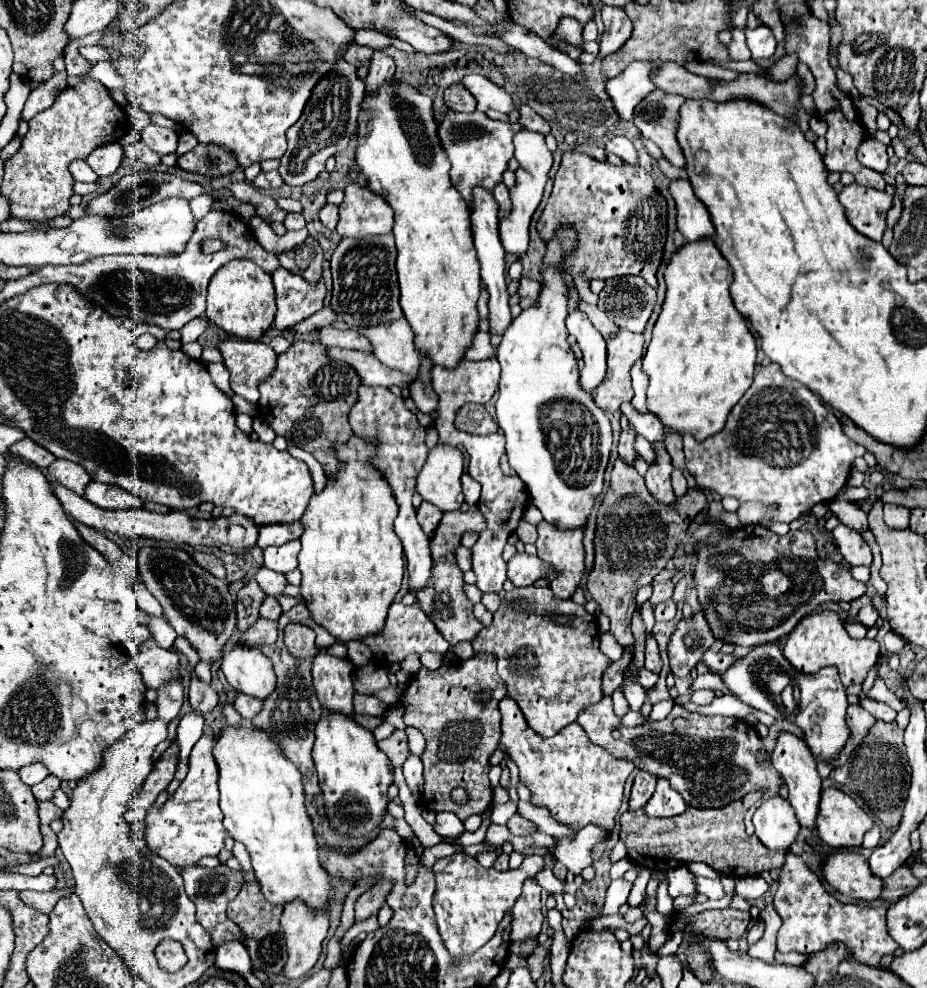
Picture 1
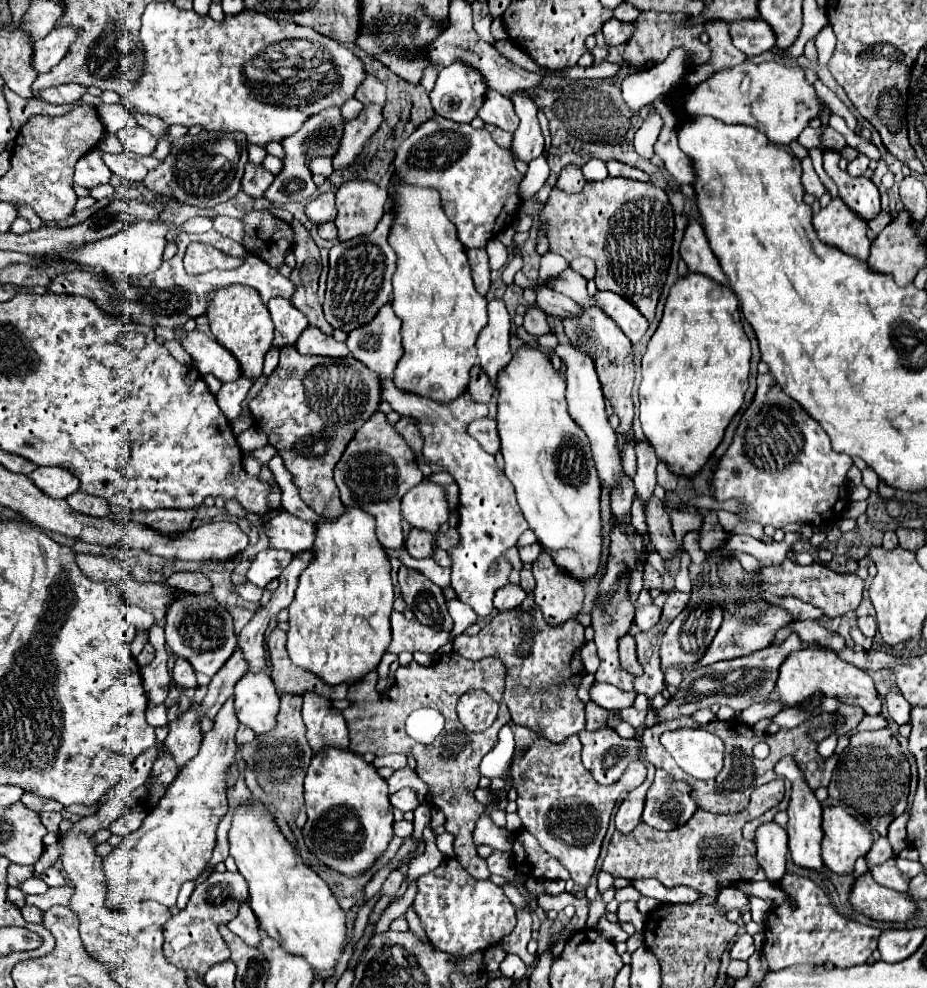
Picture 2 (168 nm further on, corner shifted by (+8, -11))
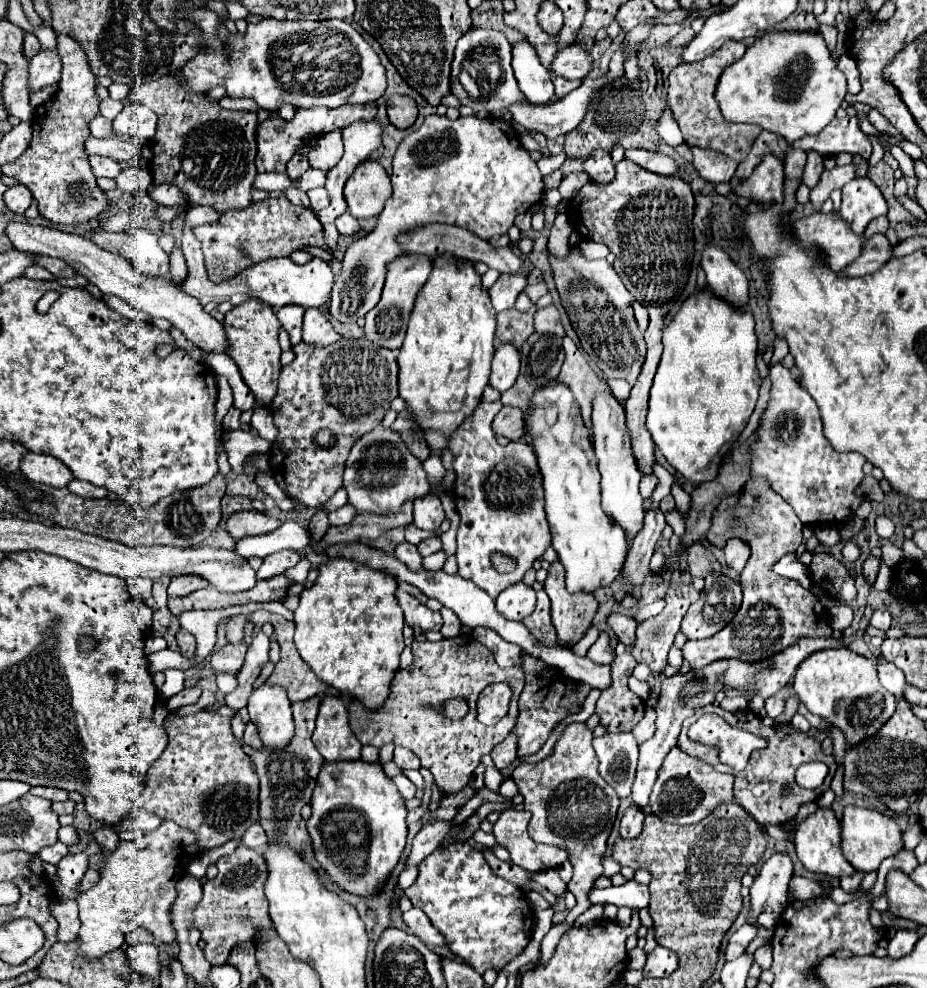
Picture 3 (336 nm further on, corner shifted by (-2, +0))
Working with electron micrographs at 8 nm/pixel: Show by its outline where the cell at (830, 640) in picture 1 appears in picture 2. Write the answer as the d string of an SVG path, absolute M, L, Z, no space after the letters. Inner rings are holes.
M814 643L814 647L794 651L794 655L790 655L790 659L786 659L786 663L782 663L776 691L778 691L776 693L778 699L784 705L800 705L818 691L826 697L836 697L842 703L858 705L866 711L866 715L878 715L880 707L882 707L872 677L864 669L860 669L852 663L846 663L844 659L838 659L838 655L832 649L822 647L818 643Z

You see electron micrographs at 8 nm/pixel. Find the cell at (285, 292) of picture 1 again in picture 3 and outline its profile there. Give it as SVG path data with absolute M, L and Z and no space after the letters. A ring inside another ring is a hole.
M284 306L284 308L276 310L276 316L278 316L282 328L288 332L292 346L296 346L302 340L304 308L300 308L300 306Z

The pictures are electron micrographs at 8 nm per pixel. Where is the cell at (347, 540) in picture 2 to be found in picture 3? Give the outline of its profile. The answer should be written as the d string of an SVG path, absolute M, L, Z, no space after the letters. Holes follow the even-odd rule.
M328 560L320 566L318 572L320 574L314 586L302 590L300 606L294 612L294 644L298 654L318 676L318 680L326 682L342 694L348 694L352 700L362 702L362 706L368 710L380 708L390 696L390 682L400 668L400 654L404 648L404 616L394 596L398 584L392 576L380 570L372 570L356 560Z

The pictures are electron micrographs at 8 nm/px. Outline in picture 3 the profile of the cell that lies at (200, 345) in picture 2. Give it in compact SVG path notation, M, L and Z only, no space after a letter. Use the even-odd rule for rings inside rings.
M8 222L6 226L6 236L12 242L16 250L24 252L36 252L42 256L54 256L66 260L72 268L78 270L78 274L86 276L92 284L96 284L104 294L118 296L132 304L134 308L150 314L152 318L164 318L168 320L174 328L178 328L190 342L194 342L198 348L204 352L226 352L226 334L222 324L208 312L204 312L202 304L188 296L184 290L168 282L164 276L160 278L148 278L144 274L134 272L134 268L128 264L126 258L112 254L108 250L98 248L92 244L88 238L78 236L78 234L68 234L56 228L42 228L42 226L32 226L32 224L22 224L22 222Z

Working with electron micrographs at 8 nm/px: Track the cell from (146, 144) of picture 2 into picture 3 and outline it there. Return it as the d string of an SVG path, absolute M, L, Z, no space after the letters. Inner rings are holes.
M126 102L122 112L114 118L112 126L124 138L130 138L130 136L152 138L156 134L156 120L158 118L150 108Z

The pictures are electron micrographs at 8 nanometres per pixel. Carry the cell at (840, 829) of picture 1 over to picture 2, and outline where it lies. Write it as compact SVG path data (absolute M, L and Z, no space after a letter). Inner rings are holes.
M824 807L822 809L822 861L834 873L850 873L860 855L866 855L872 847L872 833L848 815L842 807Z

